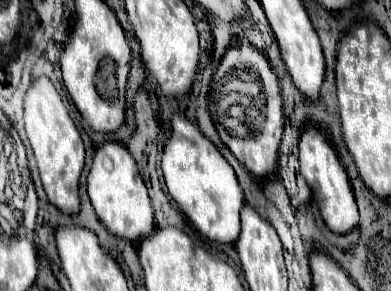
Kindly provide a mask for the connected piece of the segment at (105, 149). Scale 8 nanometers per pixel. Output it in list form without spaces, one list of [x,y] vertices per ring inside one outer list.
[[[104,143],[96,149],[86,187],[98,219],[106,225],[106,229],[112,235],[128,241],[138,241],[144,235],[150,235],[150,231],[154,231],[154,209],[146,185],[138,173],[136,161],[126,149],[126,145]]]

